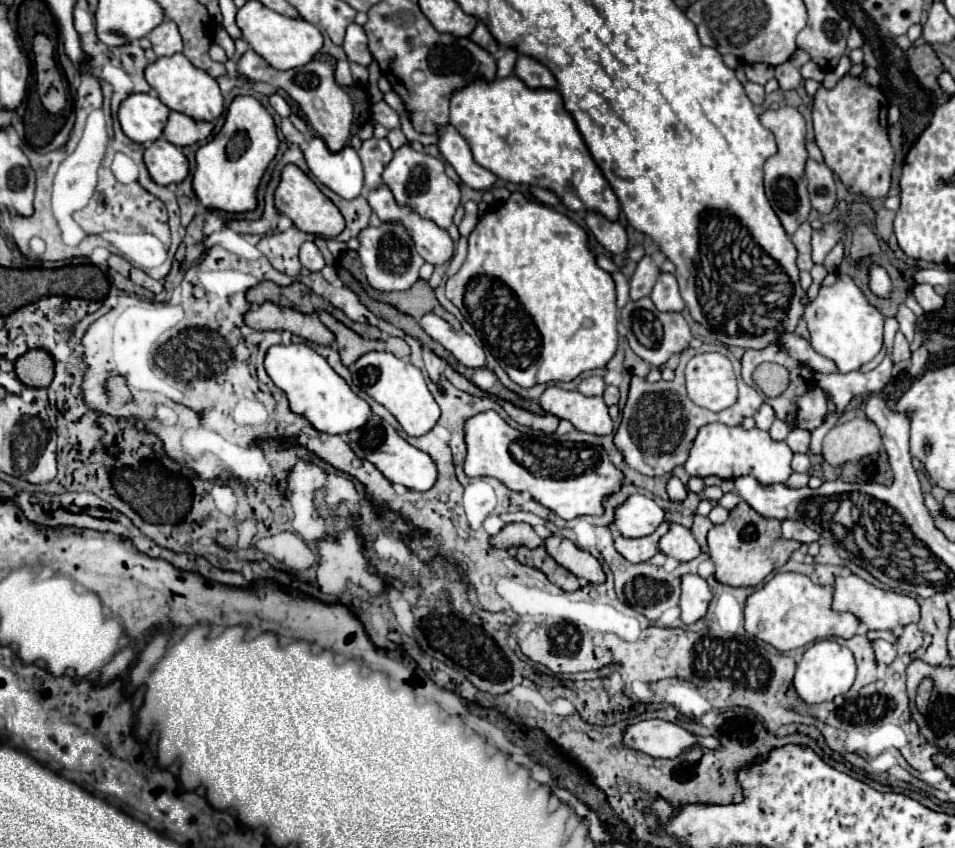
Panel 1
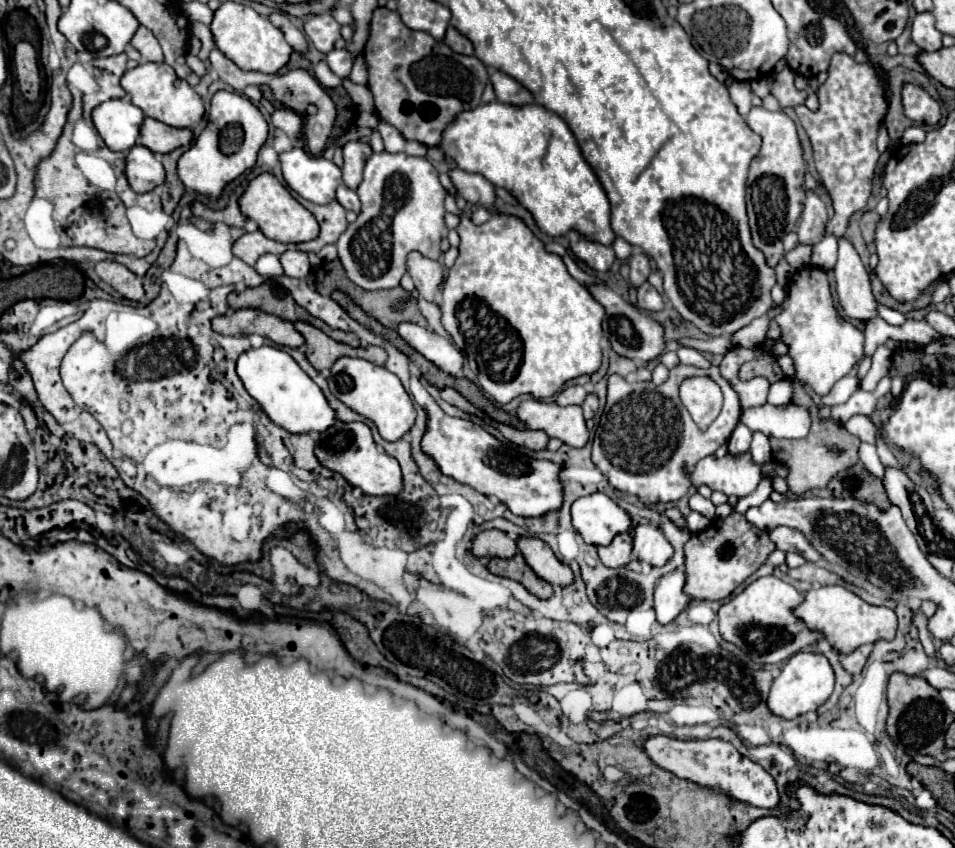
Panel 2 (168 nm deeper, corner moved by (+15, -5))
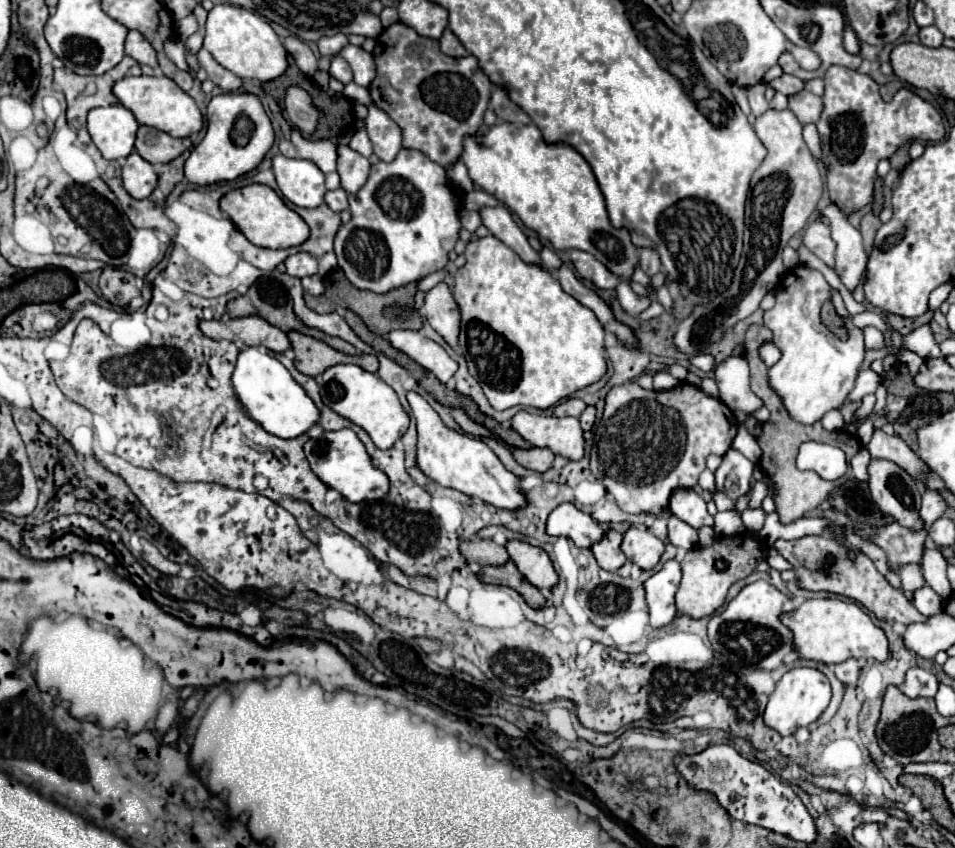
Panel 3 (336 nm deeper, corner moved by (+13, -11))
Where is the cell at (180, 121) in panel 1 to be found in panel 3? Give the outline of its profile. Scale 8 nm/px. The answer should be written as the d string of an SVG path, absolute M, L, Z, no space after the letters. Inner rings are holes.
M140 126L136 138L136 152L150 164L166 164L192 148L190 138L172 138L170 134L152 126Z

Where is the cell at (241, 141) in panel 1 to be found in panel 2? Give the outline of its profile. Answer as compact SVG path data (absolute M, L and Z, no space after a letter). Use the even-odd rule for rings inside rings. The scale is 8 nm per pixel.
M218 90L212 98L208 124L194 144L178 160L178 176L186 190L194 190L206 196L220 196L226 182L252 168L260 146L268 138L268 124L262 112L246 98L236 92Z

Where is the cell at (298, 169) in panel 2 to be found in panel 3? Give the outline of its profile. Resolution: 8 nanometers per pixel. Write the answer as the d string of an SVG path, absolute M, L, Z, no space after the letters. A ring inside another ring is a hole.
M276 154L272 158L272 170L280 192L296 206L318 208L326 194L326 174L310 160L286 158Z

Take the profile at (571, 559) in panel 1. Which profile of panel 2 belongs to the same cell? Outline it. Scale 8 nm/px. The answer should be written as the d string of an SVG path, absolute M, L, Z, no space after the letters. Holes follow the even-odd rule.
M526 536L518 538L516 546L522 552L526 564L536 572L536 576L546 580L548 584L558 584L558 586L572 584L574 580L572 570L554 556L552 548L546 542L542 542L540 538Z

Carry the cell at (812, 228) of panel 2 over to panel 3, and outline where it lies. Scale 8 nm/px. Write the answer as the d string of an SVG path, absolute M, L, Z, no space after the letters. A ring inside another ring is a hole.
M814 218L814 220L804 228L802 244L804 244L810 252L814 252L820 260L824 260L828 266L834 266L836 242L832 240L830 226L824 224L820 218Z

